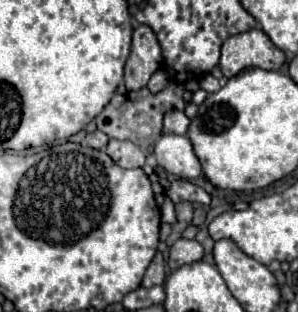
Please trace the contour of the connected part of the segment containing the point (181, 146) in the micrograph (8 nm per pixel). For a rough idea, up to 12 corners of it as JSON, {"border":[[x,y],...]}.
{"border":[[162,134],[158,166],[178,178],[202,174],[186,136]]}

